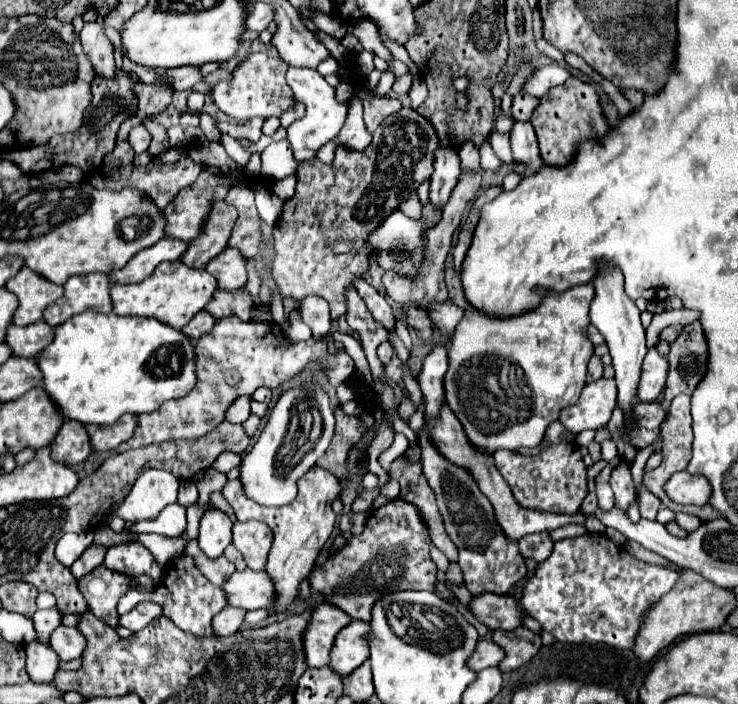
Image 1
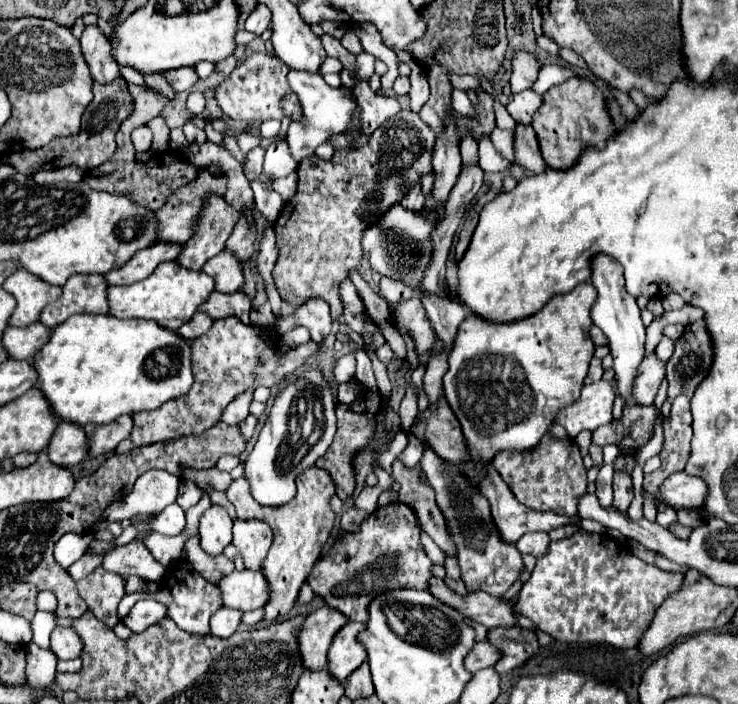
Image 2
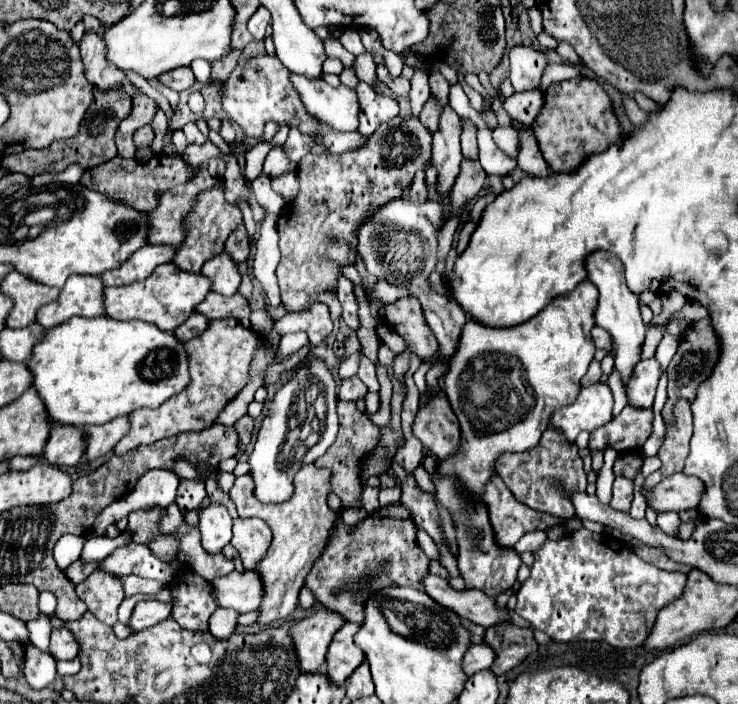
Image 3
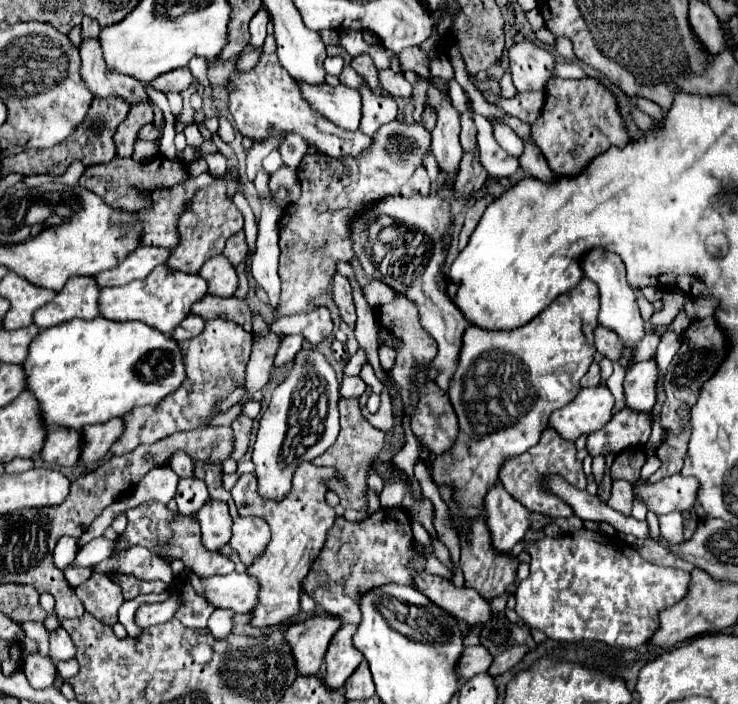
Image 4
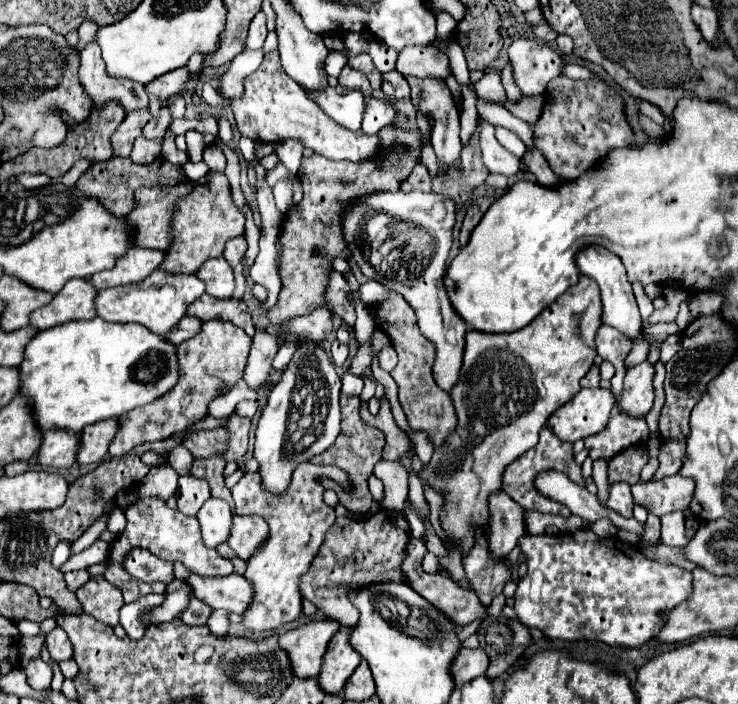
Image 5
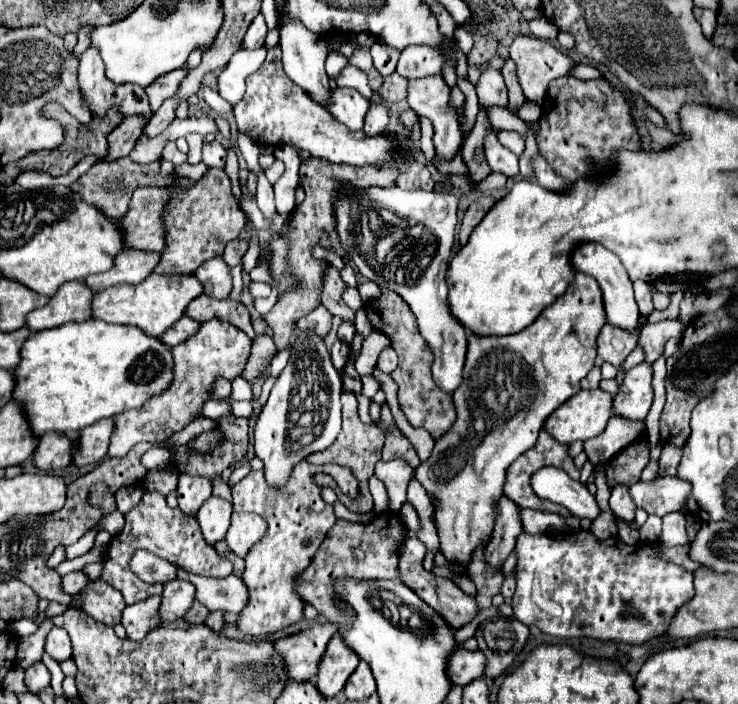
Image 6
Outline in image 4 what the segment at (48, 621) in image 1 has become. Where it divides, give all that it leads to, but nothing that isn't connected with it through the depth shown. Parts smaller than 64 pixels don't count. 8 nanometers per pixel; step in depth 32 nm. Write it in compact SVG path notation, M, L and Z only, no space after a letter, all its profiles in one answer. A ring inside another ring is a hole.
M22 622L20 628L24 630L24 634L28 638L32 638L32 640L38 642L42 656L49 656L49 632L44 628L42 622Z

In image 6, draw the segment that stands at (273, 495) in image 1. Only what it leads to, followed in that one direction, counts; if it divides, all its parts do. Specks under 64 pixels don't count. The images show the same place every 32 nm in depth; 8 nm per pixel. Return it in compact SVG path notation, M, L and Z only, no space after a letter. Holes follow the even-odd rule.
M296 330L290 340L290 360L280 372L254 428L256 456L264 462L270 484L284 486L298 462L336 440L340 432L340 394L342 378L332 366L324 338L312 330Z

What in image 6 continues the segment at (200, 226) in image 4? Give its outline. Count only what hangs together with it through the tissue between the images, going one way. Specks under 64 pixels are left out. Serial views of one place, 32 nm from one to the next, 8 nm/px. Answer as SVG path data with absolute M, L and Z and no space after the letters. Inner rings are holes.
M208 168L200 180L190 180L184 176L168 188L170 188L170 198L166 200L166 206L164 206L164 242L166 242L166 246L152 272L166 274L166 276L194 274L202 262L222 256L224 246L230 240L236 240L238 234L242 232L242 228L246 226L246 216L240 210L234 194L232 194L232 182L230 182L228 174L224 172L224 168Z

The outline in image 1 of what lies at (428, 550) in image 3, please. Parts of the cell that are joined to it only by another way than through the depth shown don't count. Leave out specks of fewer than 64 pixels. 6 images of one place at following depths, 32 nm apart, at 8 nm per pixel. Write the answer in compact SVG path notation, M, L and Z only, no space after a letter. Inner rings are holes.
M430 542L430 558L436 562L436 566L440 570L444 572L447 571L449 565L448 558L446 558L446 556L444 556L444 554L442 554L442 552L440 552L440 550L438 550L438 548L436 548L432 542Z

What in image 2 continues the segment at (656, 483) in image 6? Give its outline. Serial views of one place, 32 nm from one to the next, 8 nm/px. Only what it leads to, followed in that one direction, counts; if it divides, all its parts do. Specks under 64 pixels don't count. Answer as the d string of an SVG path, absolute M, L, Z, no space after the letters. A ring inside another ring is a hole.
M676 472L660 484L656 498L658 508L700 508L704 504L708 490L706 484L698 476L690 476L686 472Z

